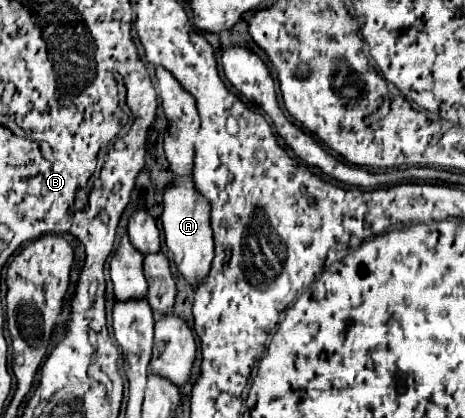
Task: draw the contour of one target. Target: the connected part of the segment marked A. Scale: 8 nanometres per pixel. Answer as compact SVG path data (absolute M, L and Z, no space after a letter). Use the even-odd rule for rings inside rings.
M173 178L165 190L165 210L163 210L163 232L165 244L173 254L173 262L179 274L197 286L207 278L213 260L213 234L209 226L209 204L193 188L193 178Z

